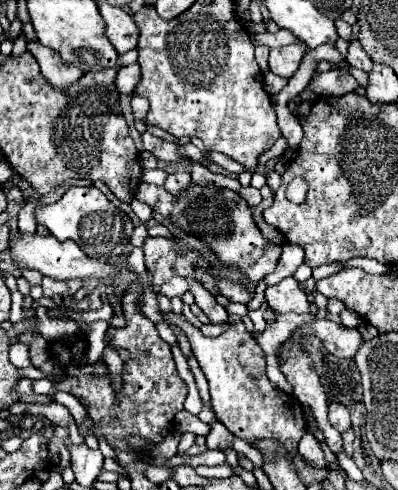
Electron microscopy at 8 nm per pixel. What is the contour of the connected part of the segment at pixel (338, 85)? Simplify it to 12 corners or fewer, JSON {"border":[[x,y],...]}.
{"border":[[342,68],[316,72],[308,90],[318,96],[344,96],[358,88]]}

